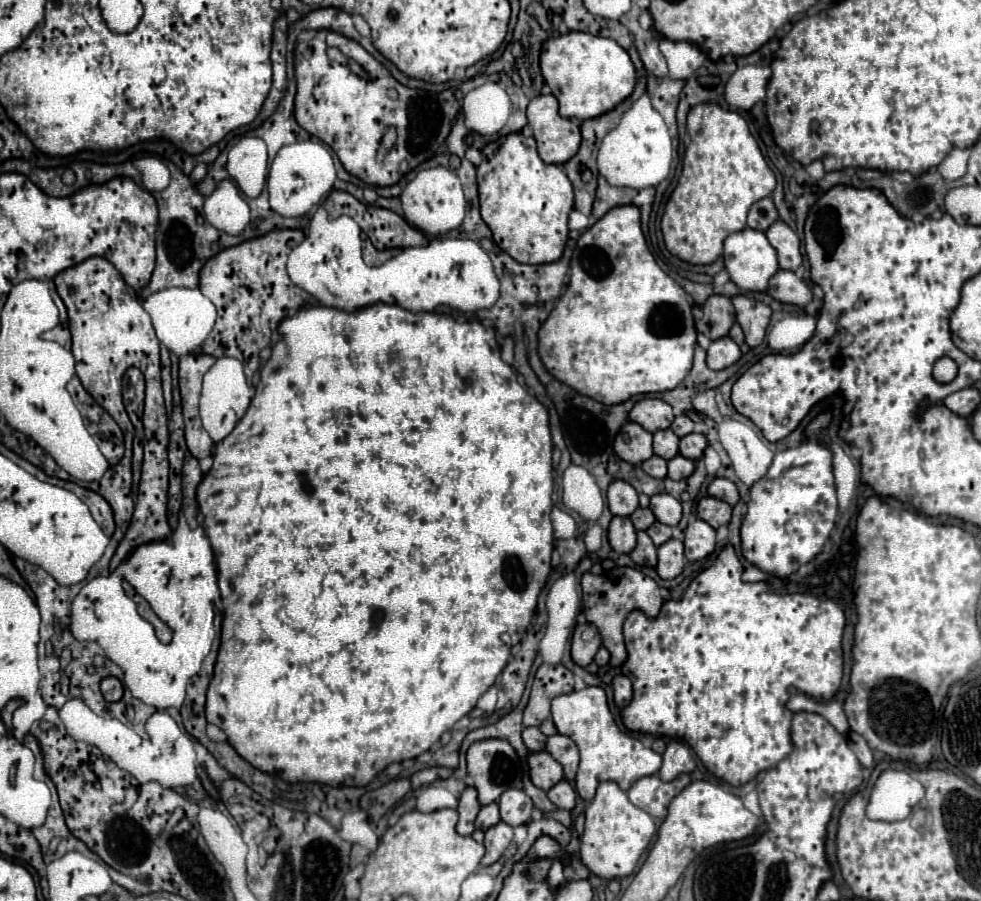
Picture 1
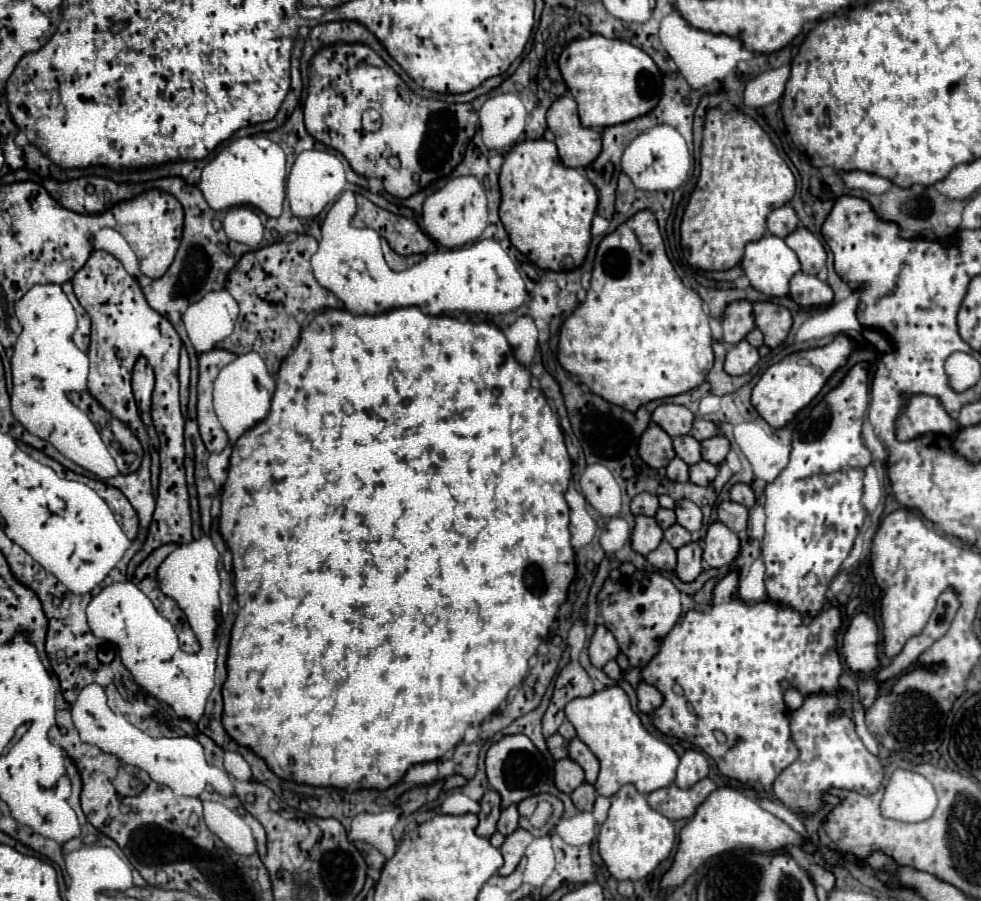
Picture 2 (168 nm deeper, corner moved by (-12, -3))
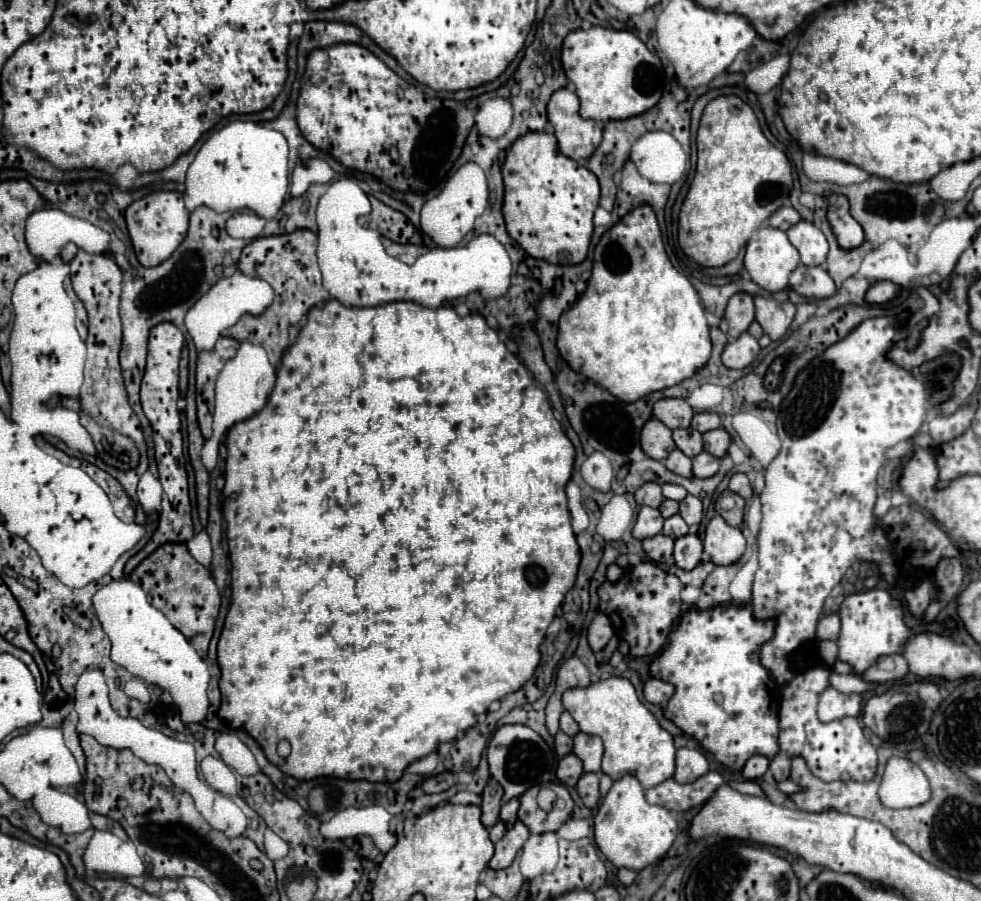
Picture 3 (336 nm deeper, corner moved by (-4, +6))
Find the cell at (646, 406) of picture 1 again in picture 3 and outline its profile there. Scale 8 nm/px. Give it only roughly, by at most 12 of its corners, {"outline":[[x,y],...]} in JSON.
{"outline":[[661,399],[653,417],[669,429],[689,427],[693,409],[685,399]]}

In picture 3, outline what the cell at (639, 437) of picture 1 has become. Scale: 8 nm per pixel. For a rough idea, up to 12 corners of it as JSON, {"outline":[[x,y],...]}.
{"outline":[[651,417],[641,429],[641,449],[663,461],[675,449],[671,429]]}

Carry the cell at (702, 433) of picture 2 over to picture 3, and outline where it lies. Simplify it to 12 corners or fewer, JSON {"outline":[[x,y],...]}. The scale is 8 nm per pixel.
{"outline":[[695,413],[691,427],[699,433],[721,427],[717,413]]}

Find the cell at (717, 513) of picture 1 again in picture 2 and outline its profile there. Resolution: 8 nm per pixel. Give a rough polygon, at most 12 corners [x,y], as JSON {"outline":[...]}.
{"outline":[[725,500],[717,508],[719,520],[733,532],[747,528],[749,510]]}

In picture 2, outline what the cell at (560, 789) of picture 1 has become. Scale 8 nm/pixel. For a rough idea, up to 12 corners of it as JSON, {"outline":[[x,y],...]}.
{"outline":[[581,784],[573,794],[579,810],[591,812],[597,790],[593,784]]}

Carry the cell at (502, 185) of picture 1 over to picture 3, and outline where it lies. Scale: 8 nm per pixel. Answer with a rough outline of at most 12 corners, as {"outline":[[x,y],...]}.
{"outline":[[525,133],[501,165],[507,233],[535,259],[587,257],[597,177]]}

